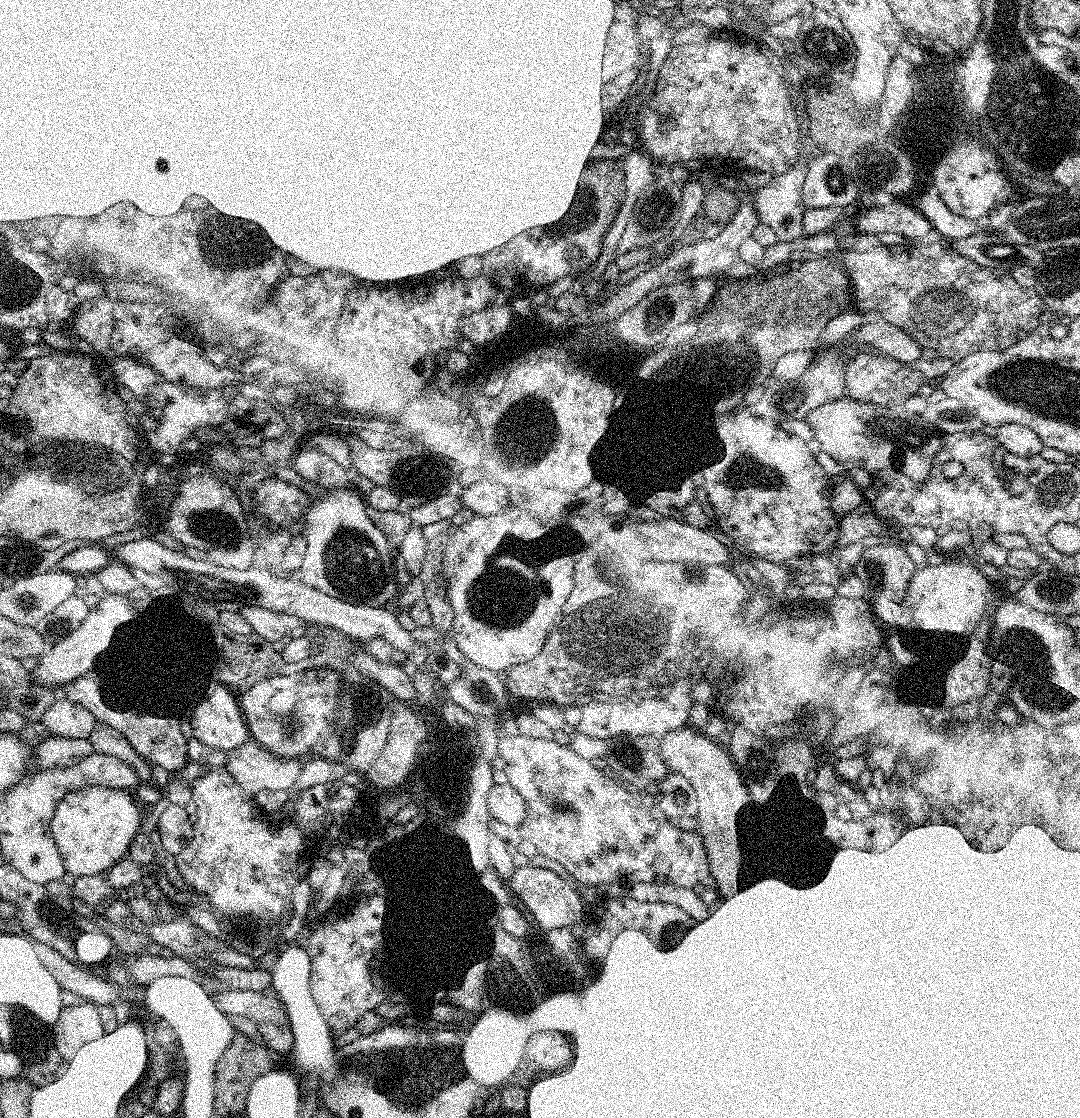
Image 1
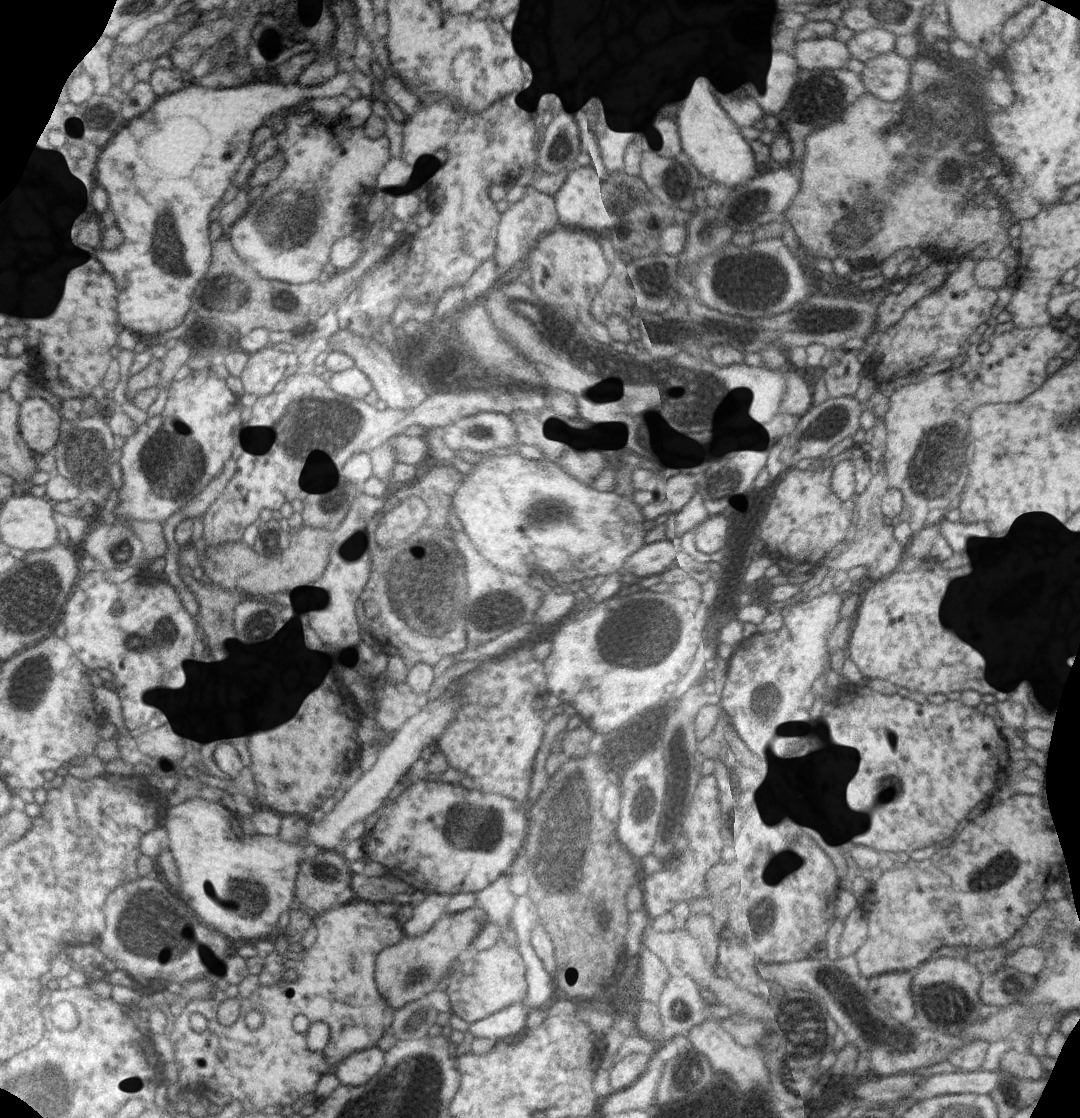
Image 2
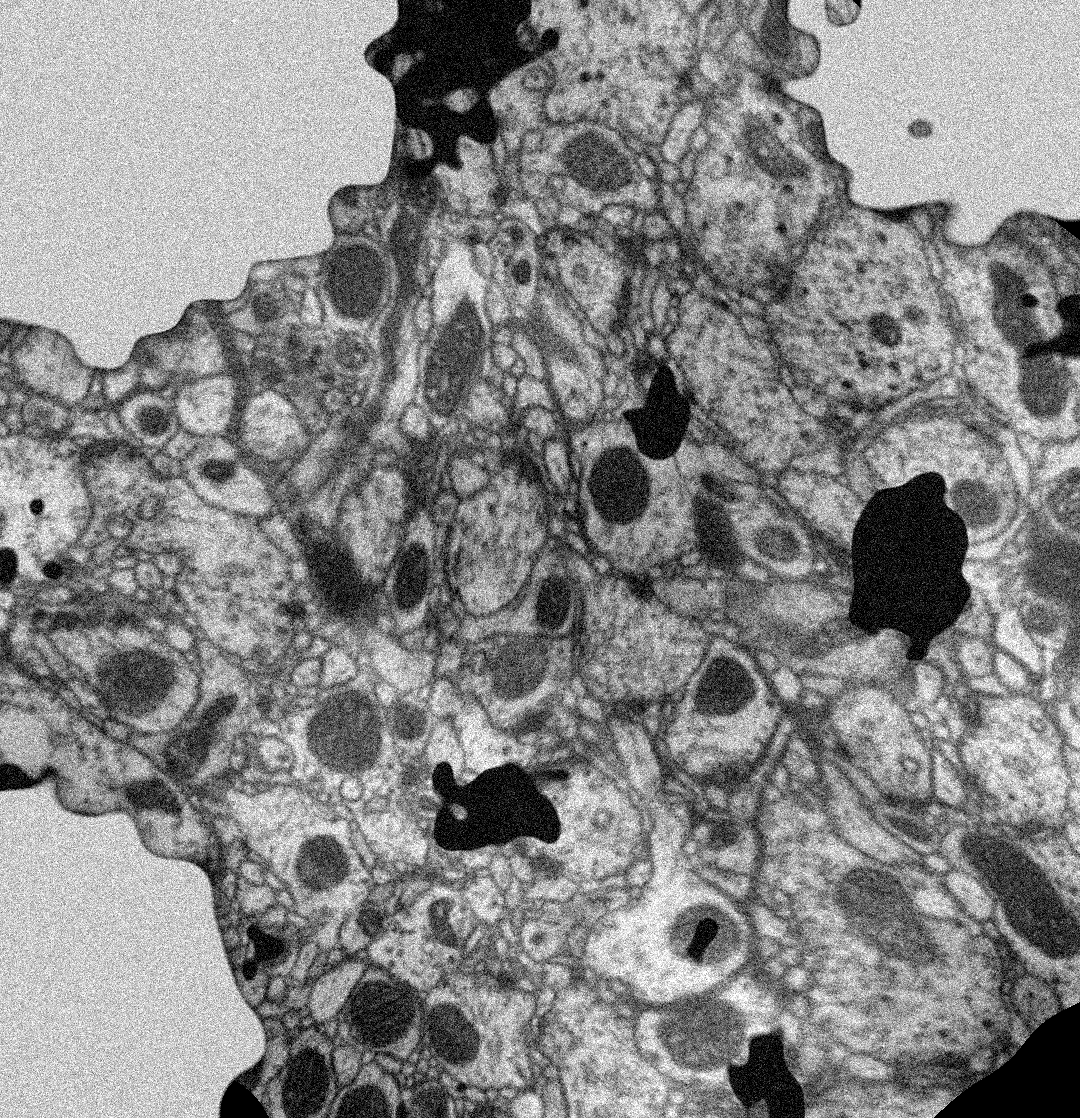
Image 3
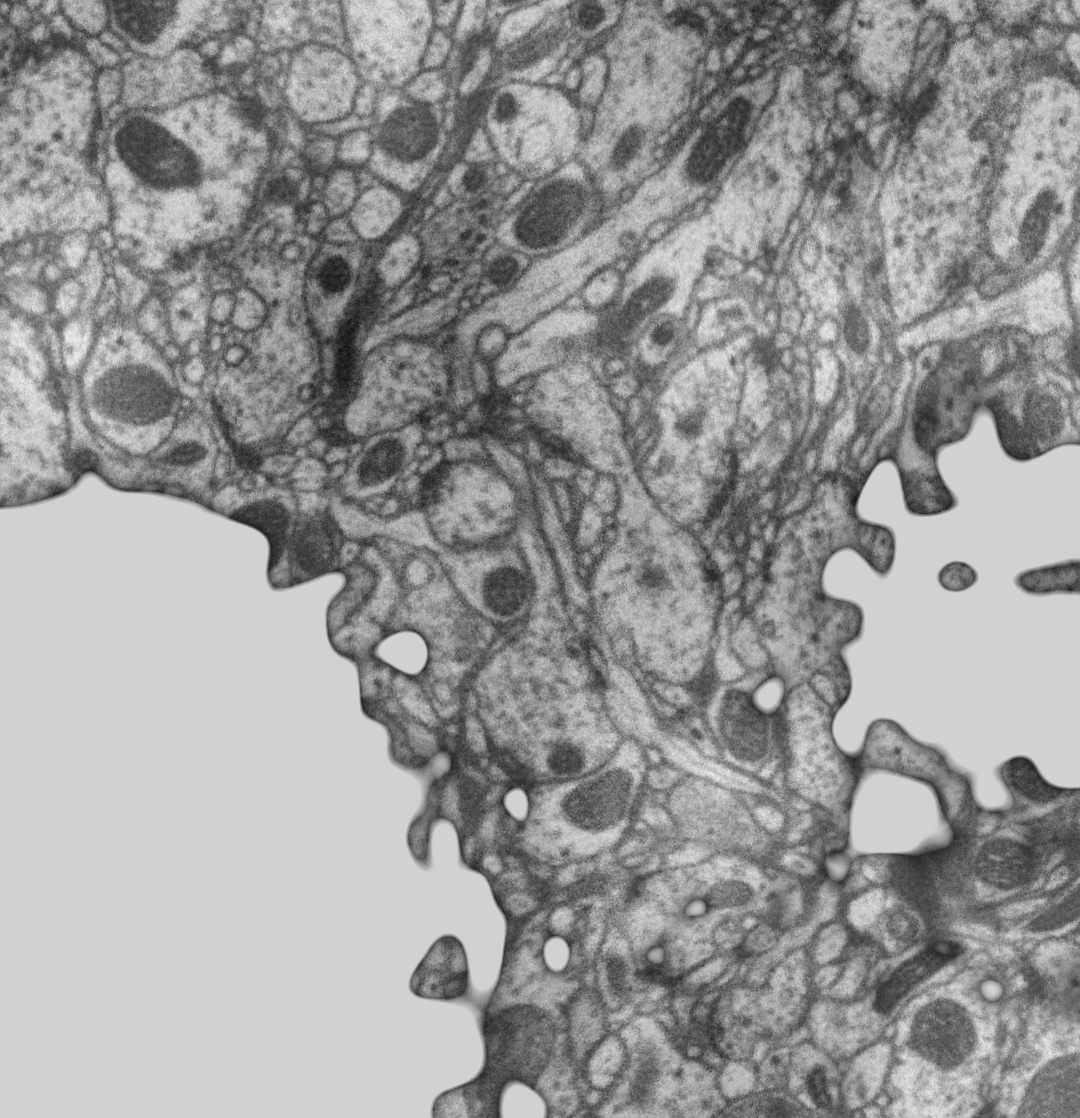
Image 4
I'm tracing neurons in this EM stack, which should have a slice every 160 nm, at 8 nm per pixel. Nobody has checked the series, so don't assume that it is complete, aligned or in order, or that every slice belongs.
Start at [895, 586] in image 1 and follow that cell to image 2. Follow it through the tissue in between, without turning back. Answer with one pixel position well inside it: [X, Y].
[320, 880]

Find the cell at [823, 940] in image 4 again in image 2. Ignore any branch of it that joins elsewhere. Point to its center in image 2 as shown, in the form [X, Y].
[623, 1075]

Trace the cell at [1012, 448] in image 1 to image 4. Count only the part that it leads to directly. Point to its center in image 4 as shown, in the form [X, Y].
[603, 1066]

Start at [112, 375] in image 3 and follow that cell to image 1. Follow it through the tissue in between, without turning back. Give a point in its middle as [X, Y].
[21, 817]

